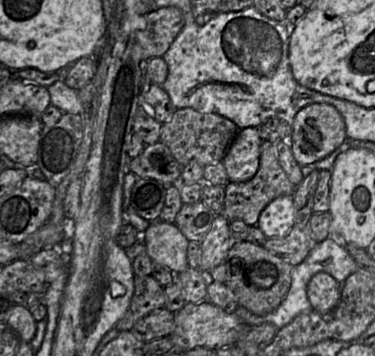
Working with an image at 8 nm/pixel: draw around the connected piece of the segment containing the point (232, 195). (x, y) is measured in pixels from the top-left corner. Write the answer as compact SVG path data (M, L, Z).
M262 140L259 168L256 174L243 182L228 182L225 186L225 200L222 215L230 220L240 219L247 225L257 225L262 210L275 198L283 195L293 196L296 189L277 158L275 147L269 140Z

